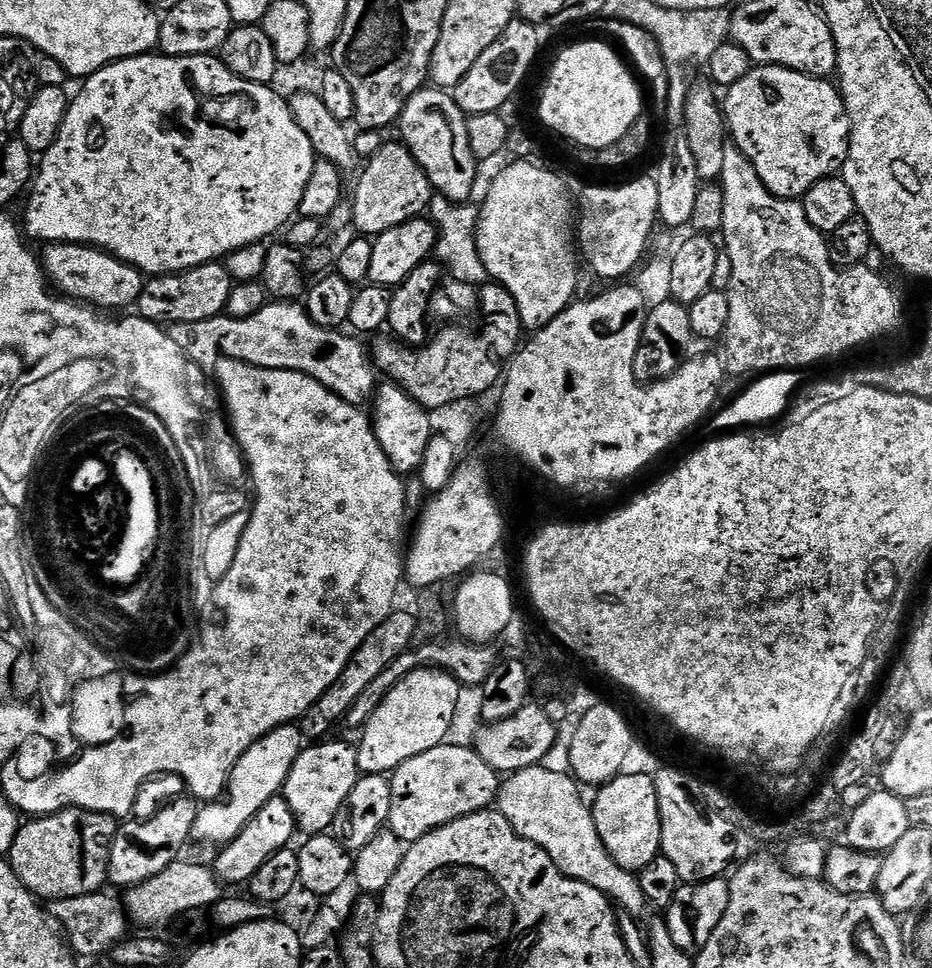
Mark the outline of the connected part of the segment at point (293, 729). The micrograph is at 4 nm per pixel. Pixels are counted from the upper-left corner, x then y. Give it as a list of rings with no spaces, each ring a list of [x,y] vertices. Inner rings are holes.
[[[295,723],[283,724],[258,742],[254,742],[254,746],[250,746],[250,750],[246,750],[246,754],[242,754],[242,758],[238,758],[238,762],[232,767],[226,795],[205,803],[197,811],[192,840],[204,846],[207,844],[223,846],[238,838],[238,834],[242,834],[250,818],[254,818],[254,814],[258,814],[258,810],[262,810],[262,806],[266,806],[270,798],[283,793],[284,783],[290,774],[290,766],[294,766],[298,754],[305,746],[305,738]]]

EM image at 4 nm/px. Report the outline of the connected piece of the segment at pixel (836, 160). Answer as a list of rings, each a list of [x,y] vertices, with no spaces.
[[[765,64],[753,66],[725,96],[722,107],[731,143],[750,158],[758,178],[775,196],[802,198],[818,181],[843,169],[852,127],[844,98],[831,79]]]

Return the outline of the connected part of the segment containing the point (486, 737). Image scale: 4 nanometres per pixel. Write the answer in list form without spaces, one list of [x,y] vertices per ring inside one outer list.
[[[528,702],[512,717],[485,723],[475,734],[474,747],[482,762],[486,762],[495,772],[511,774],[523,768],[535,768],[547,761],[544,759],[556,744],[556,732],[557,725],[546,718],[543,707],[539,703]]]

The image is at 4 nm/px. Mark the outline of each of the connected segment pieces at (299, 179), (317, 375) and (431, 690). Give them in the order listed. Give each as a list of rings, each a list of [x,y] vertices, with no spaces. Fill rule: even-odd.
[[[163,54],[132,56],[128,60],[119,60],[113,64],[107,64],[105,68],[98,70],[92,76],[87,77],[81,84],[84,85],[81,86],[80,93],[78,93],[77,96],[73,95],[71,97],[68,105],[68,113],[62,122],[62,130],[58,134],[54,146],[50,146],[50,150],[43,153],[41,160],[44,161],[42,161],[41,164],[39,161],[38,171],[34,176],[34,183],[31,185],[30,191],[26,196],[26,201],[28,200],[28,209],[24,212],[22,228],[33,241],[35,241],[34,239],[44,240],[43,242],[47,242],[48,244],[91,244],[93,248],[100,248],[103,252],[109,252],[114,258],[118,258],[122,262],[134,266],[140,273],[143,273],[145,277],[151,278],[154,276],[174,274],[175,272],[185,272],[194,266],[214,264],[223,261],[230,253],[234,250],[238,250],[242,246],[250,246],[251,244],[267,241],[269,239],[267,236],[274,235],[276,231],[279,233],[281,229],[299,213],[302,194],[306,192],[306,182],[310,180],[310,174],[314,172],[314,166],[316,165],[318,157],[314,150],[314,146],[310,146],[310,138],[306,138],[306,130],[302,130],[302,126],[298,126],[298,122],[294,122],[289,101],[285,99],[285,97],[283,100],[283,98],[275,92],[275,87],[266,84],[246,82],[242,78],[238,78],[238,74],[231,72],[221,60],[212,54],[206,56],[165,56]],[[144,144],[149,144],[152,148],[165,148],[164,168],[144,168]]]
[[[277,299],[248,318],[234,318],[225,314],[206,322],[171,325],[170,333],[174,342],[181,346],[197,344],[204,352],[220,352],[216,354],[246,362],[250,366],[306,374],[322,382],[326,390],[338,394],[338,398],[357,406],[367,405],[378,387],[378,369],[372,363],[369,349],[363,348],[356,341],[359,339],[347,331],[314,322],[307,307],[300,302]]]
[[[418,668],[406,674],[406,678],[382,698],[382,706],[370,714],[359,733],[356,753],[361,773],[391,774],[406,758],[426,754],[426,750],[434,750],[434,746],[444,743],[455,718],[461,687],[455,676],[443,670]]]

